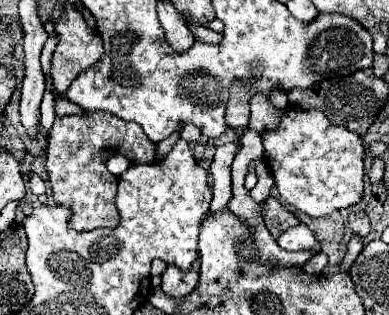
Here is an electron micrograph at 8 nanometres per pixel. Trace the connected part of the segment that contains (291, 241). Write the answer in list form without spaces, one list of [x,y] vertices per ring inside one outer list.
[[[305,223],[289,227],[279,235],[279,245],[287,251],[301,251],[301,249],[319,249],[319,243],[315,241],[313,233]]]

